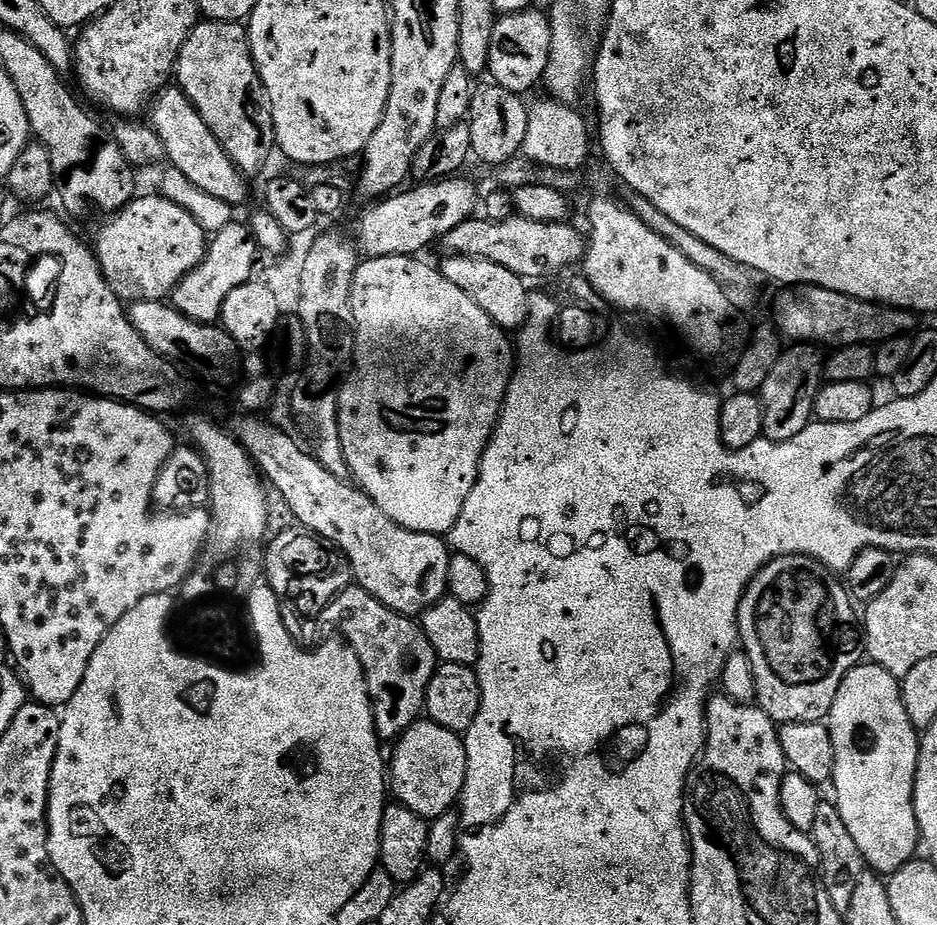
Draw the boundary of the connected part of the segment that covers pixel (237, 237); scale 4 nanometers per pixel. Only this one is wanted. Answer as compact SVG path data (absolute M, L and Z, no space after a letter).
M247 223L227 224L221 232L211 237L204 260L191 275L184 277L170 297L172 307L186 318L199 324L216 324L224 315L224 303L238 286L253 279L255 264L258 261L258 245Z

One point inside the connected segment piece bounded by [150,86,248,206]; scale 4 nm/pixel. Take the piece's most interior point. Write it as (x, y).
(189, 145)

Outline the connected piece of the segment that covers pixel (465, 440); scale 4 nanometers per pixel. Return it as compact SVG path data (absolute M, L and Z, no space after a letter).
M374 256L365 259L356 270L354 311L356 313L354 367L346 383L341 387L338 397L340 437L346 462L350 466L355 483L398 526L411 532L425 532L431 536L443 537L451 533L452 527L458 522L462 506L466 506L466 498L470 498L470 490L474 490L476 485L480 463L484 451L488 449L488 441L496 431L500 412L504 408L504 397L508 395L508 385L514 371L513 341L512 344L508 341L509 333L498 327L490 318L490 314L486 314L486 310L482 310L482 306L478 306L478 302L470 298L470 294L458 290L458 286L447 280L439 267L431 268L416 256Z

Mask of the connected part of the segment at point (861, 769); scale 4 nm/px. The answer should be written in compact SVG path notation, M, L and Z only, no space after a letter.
M861 662L846 674L826 720L834 742L834 770L830 781L830 788L836 791L834 803L838 814L842 814L842 822L846 822L846 830L850 830L854 842L858 842L858 850L864 855L865 865L877 874L898 871L917 855L921 843L920 827L914 810L921 737L910 722L910 714L906 714L906 706L900 697L900 685L901 681L882 666Z

